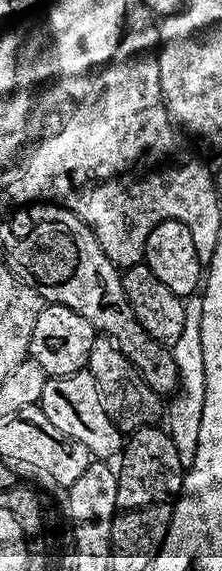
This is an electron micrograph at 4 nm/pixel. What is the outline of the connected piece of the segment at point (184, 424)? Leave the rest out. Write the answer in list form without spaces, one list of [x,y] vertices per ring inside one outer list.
[[[189,295],[184,301],[183,333],[179,340],[172,343],[171,349],[175,356],[176,368],[179,370],[180,380],[178,388],[172,395],[171,401],[165,410],[165,429],[175,444],[179,455],[179,464],[189,469],[195,460],[195,452],[198,450],[200,421],[203,420],[203,396],[206,392],[206,376],[203,367],[202,346],[202,312],[203,304],[201,295]]]

